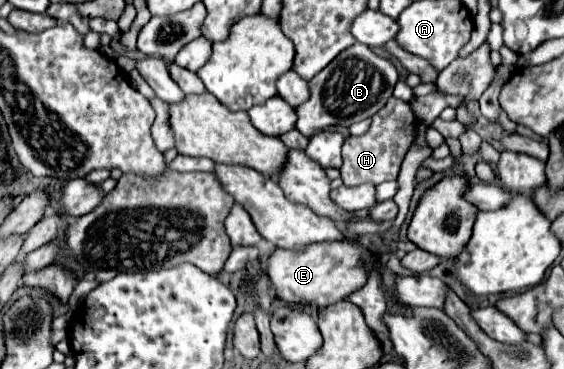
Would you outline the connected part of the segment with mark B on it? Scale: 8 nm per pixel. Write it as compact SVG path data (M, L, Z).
M356 42L354 46L338 54L338 58L334 58L334 62L326 66L326 70L318 72L308 82L310 98L308 102L296 108L298 114L296 128L306 138L310 138L332 126L350 128L354 122L372 118L382 106L386 106L396 82L398 82L396 68L388 60L376 56L368 46Z

